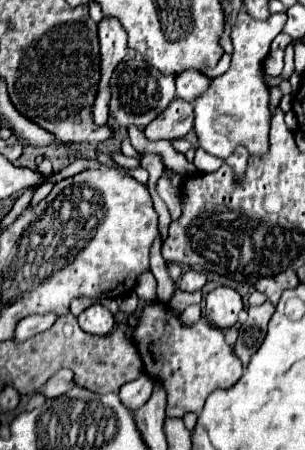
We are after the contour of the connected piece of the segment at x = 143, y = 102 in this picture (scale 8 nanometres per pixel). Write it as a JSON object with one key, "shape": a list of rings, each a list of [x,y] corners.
{"shape":[[[135,56],[133,60],[125,60],[115,68],[115,72],[111,76],[111,92],[113,92],[111,104],[109,104],[111,116],[123,128],[135,124],[137,128],[143,130],[175,98],[175,78],[163,76],[161,72],[157,72],[157,68],[149,66],[141,56]]]}

